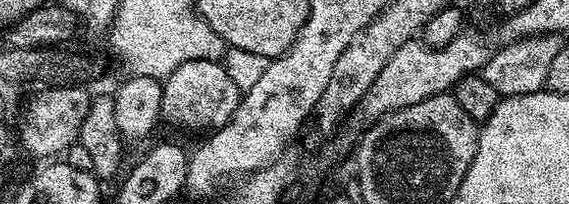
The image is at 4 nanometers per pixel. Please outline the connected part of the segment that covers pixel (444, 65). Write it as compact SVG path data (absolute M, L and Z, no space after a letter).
M471 30L459 32L441 48L431 48L420 38L407 40L398 46L398 50L394 50L390 62L382 66L378 78L374 78L374 86L370 86L370 90L360 99L359 111L364 111L369 121L375 122L387 112L397 112L406 106L414 106L414 102L447 93L455 89L457 81L462 77L479 73L492 53L487 38Z

